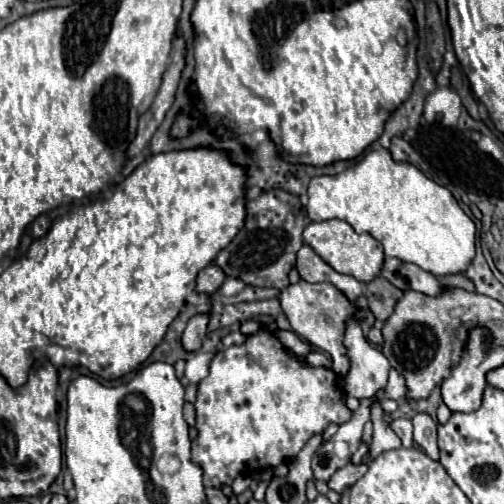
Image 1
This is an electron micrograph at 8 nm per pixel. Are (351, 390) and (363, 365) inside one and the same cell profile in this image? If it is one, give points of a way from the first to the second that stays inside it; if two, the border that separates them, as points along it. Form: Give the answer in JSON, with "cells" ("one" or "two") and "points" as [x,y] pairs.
{"cells":"one","points":[[357,378]]}

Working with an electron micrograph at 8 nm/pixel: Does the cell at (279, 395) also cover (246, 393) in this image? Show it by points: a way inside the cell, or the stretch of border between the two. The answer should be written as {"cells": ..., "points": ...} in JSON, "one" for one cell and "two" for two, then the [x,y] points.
{"cells":"one","points":[[264,384]]}

